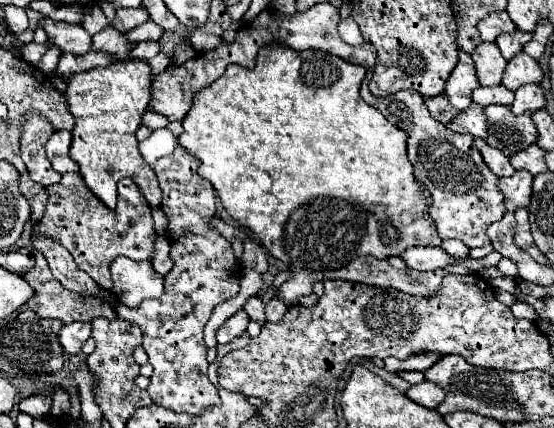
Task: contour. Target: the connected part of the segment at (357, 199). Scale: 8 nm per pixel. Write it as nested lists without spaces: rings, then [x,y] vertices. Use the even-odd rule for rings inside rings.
[[[267,43],[259,49],[257,63],[253,69],[247,69],[241,65],[229,65],[221,79],[217,79],[209,87],[199,89],[193,99],[195,103],[191,105],[185,119],[181,121],[185,131],[179,137],[179,143],[201,159],[199,175],[213,183],[225,211],[233,219],[237,219],[239,225],[247,227],[275,259],[283,261],[285,265],[291,265],[293,269],[329,271],[329,269],[339,269],[361,255],[387,259],[391,255],[401,255],[407,247],[413,247],[413,245],[427,245],[427,247],[441,245],[435,225],[427,217],[429,199],[423,195],[421,183],[413,177],[413,167],[407,159],[407,133],[391,125],[377,109],[363,103],[359,95],[359,85],[363,77],[365,77],[365,67],[353,65],[331,53],[317,51],[317,49],[295,51],[287,47],[285,43]]]

